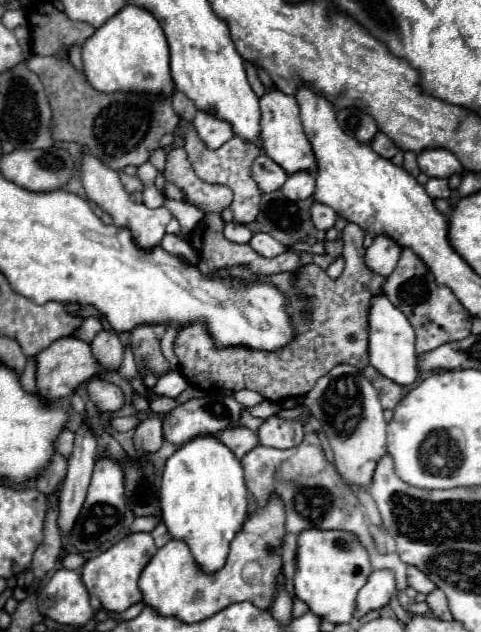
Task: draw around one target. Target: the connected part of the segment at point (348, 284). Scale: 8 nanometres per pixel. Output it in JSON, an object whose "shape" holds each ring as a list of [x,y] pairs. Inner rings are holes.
{"shape":[[[350,223],[344,229],[346,235],[346,247],[348,247],[348,255],[346,255],[346,267],[342,271],[342,275],[338,279],[330,279],[326,275],[324,269],[320,269],[318,265],[306,265],[302,271],[298,271],[298,279],[294,285],[294,279],[288,273],[278,273],[278,275],[270,275],[266,279],[262,279],[260,283],[270,283],[272,287],[278,287],[284,295],[286,295],[286,313],[290,315],[292,327],[294,327],[294,339],[276,351],[258,351],[258,349],[250,349],[244,345],[234,345],[234,347],[216,347],[214,339],[210,337],[210,333],[206,331],[206,327],[202,323],[192,323],[186,325],[178,331],[176,337],[176,357],[180,361],[180,371],[182,375],[200,389],[230,389],[230,391],[242,391],[242,389],[250,389],[250,391],[258,391],[264,399],[268,401],[284,401],[284,399],[300,399],[304,397],[314,383],[324,377],[332,367],[336,365],[352,365],[358,367],[360,371],[364,371],[368,367],[368,315],[370,315],[370,299],[374,295],[382,293],[384,287],[384,277],[374,275],[366,265],[364,265],[364,231]],[[298,289],[308,289],[308,305],[312,307],[312,321],[306,321],[300,313],[300,305],[304,305],[300,301]]]}

